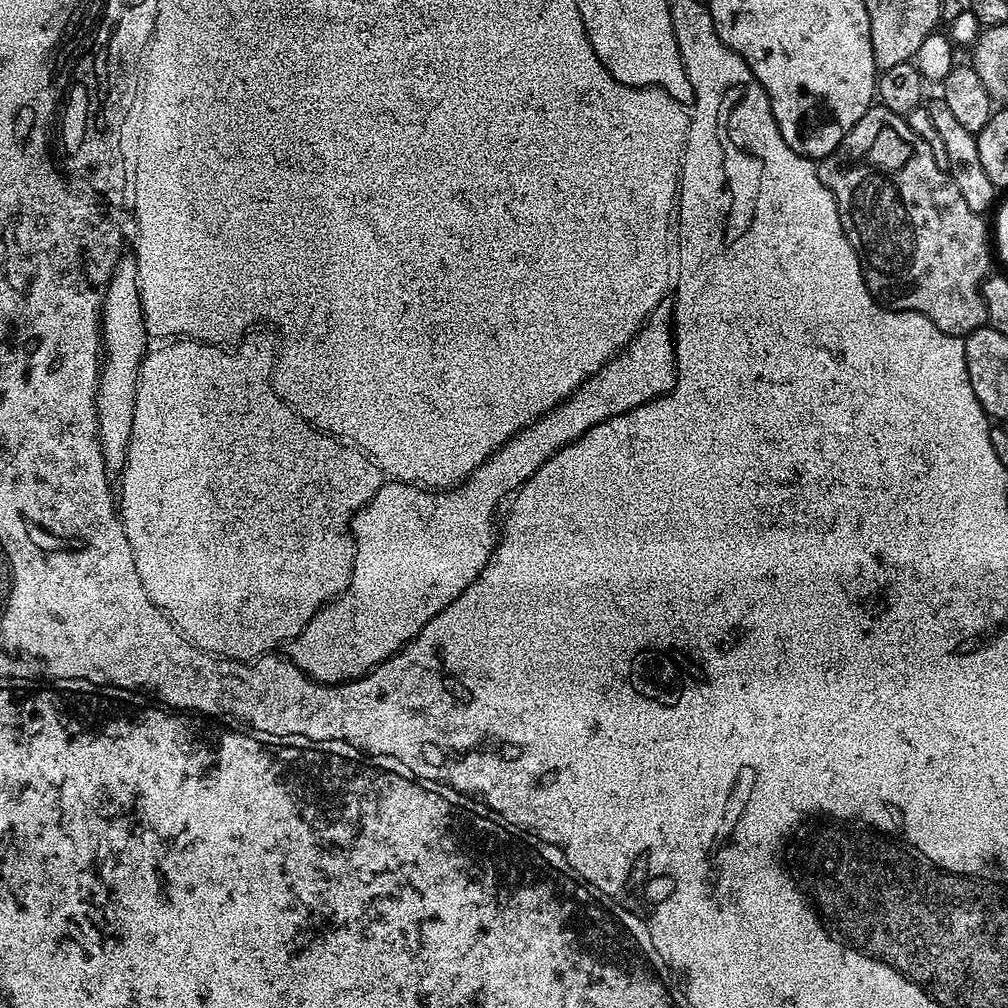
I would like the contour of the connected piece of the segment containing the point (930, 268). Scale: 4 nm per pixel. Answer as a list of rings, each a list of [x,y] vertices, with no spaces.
[[[879,106],[869,108],[866,114],[862,114],[862,118],[858,118],[854,127],[844,134],[840,145],[829,156],[823,157],[819,161],[818,171],[820,181],[829,188],[833,198],[836,199],[842,230],[846,234],[850,246],[854,246],[854,250],[858,254],[860,268],[864,271],[864,280],[868,284],[868,289],[881,304],[902,312],[922,314],[926,318],[930,318],[930,322],[934,322],[934,326],[938,326],[938,330],[961,338],[988,324],[987,304],[981,288],[990,275],[988,267],[992,264],[992,256],[994,260],[994,244],[990,239],[989,225],[988,228],[984,225],[985,217],[981,213],[970,210],[970,206],[966,206],[958,186],[954,186],[947,171],[940,168],[938,162],[934,162],[934,154],[930,154],[930,146],[926,146],[926,142],[922,142],[922,138],[918,138],[918,134],[914,134],[914,130],[910,130],[905,117]]]

